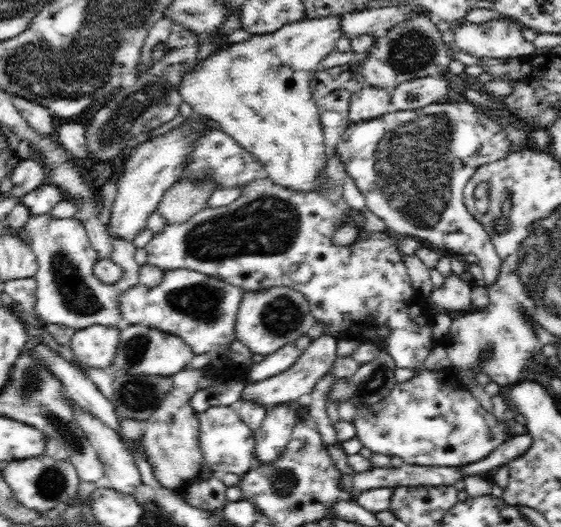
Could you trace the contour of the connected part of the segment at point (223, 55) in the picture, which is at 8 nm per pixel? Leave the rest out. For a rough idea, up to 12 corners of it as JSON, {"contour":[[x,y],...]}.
{"contour":[[339,16],[221,45],[176,86],[279,186],[327,150],[311,78]]}

